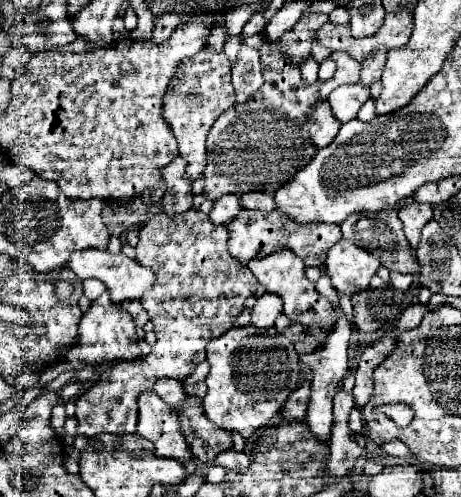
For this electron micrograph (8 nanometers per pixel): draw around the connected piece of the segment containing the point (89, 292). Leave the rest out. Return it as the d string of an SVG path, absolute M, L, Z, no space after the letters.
M83 280L83 294L89 298L89 300L95 300L99 298L103 292L105 292L105 286L101 284L101 280Z

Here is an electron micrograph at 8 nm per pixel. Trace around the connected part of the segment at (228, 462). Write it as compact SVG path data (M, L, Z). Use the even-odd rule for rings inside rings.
M229 448L227 452L221 452L217 458L215 458L215 464L221 464L229 470L245 470L247 464L249 464L249 454L247 452L237 452L235 448Z

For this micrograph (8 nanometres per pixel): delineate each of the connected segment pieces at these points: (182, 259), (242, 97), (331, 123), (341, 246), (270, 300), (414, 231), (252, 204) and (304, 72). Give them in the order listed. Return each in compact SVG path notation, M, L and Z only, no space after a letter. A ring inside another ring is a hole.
M195 208L183 214L157 214L147 220L135 250L137 262L149 264L155 272L155 284L143 294L141 304L155 326L157 342L147 356L107 368L99 382L75 400L79 436L135 432L137 396L151 390L157 378L187 378L205 360L207 342L233 326L259 282L247 266L227 252L227 240L227 226L215 226L205 212Z
M245 44L239 50L239 62L233 68L233 88L237 102L247 102L257 90L263 86L263 68L259 60L259 52L253 48L247 48Z
M319 100L315 108L311 108L311 116L307 118L307 128L311 132L311 142L315 148L325 148L327 144L333 142L335 134L339 132L339 122L331 116L329 102Z
M343 238L327 250L329 278L341 294L369 288L369 280L375 276L379 266L379 258Z
M263 294L251 308L251 326L271 328L281 312L283 312L283 300L279 300L279 296L275 294Z
M429 203L409 204L405 206L405 210L399 210L399 220L405 226L405 236L411 244L411 248L415 250L421 238L421 228L433 218L433 208Z
M249 192L241 196L241 204L251 210L275 210L273 194L267 192Z
M309 58L303 66L301 66L301 76L307 80L307 84L315 84L319 78L317 78L317 68L319 68L319 64L313 60L313 58Z

